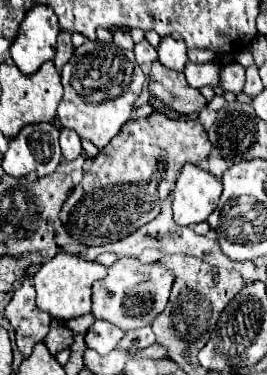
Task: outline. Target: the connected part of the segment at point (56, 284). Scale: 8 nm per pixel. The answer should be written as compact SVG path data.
M58 254L50 262L46 262L34 274L34 288L36 288L36 304L40 310L48 312L52 318L70 320L90 312L90 288L94 280L104 278L106 268L98 262L88 262L80 256L72 254Z

